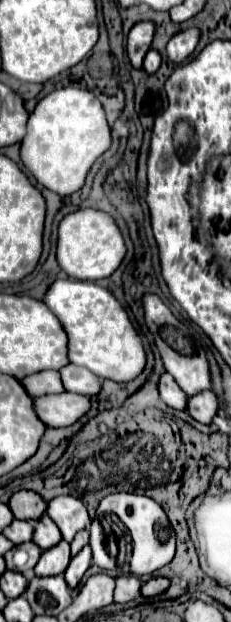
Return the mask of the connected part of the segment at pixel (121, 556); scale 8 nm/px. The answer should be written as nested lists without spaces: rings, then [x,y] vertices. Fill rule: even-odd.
[[[113,493],[99,501],[99,507],[95,511],[95,517],[89,527],[89,547],[93,553],[93,563],[107,571],[117,571],[119,575],[149,575],[163,565],[167,565],[175,555],[175,533],[171,533],[169,519],[161,505],[157,505],[153,499],[135,495],[135,493]]]

